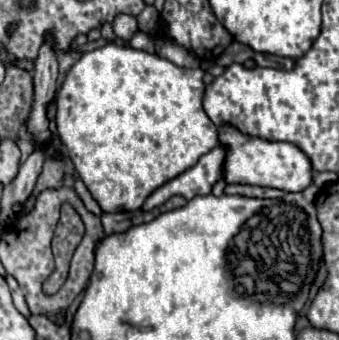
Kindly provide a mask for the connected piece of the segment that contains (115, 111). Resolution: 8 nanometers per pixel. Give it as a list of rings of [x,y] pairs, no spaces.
[[[108,43],[84,53],[66,73],[56,93],[56,125],[76,173],[104,213],[136,211],[166,181],[190,169],[218,145],[214,123],[202,109],[204,71],[184,69],[168,59]]]

